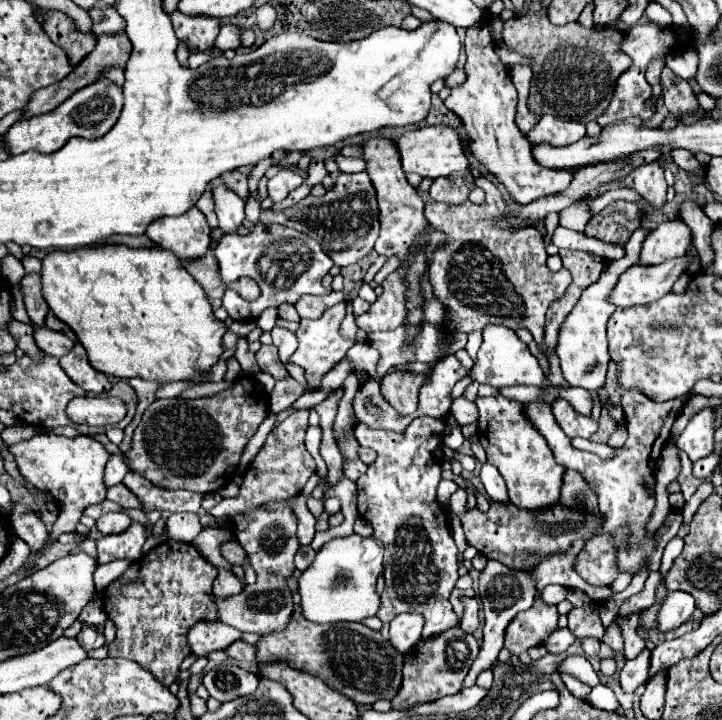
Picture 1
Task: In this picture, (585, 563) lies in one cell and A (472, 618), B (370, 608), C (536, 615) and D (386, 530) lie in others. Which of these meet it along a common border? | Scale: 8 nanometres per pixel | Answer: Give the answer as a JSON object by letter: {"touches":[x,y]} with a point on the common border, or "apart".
{"A":"apart","B":"apart","C":"apart","D":"apart"}

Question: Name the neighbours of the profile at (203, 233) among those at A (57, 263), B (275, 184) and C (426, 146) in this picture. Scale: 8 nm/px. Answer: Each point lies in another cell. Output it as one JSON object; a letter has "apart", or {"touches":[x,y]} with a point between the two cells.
{"A":{"touches":[170,251]},"B":"apart","C":"apart"}

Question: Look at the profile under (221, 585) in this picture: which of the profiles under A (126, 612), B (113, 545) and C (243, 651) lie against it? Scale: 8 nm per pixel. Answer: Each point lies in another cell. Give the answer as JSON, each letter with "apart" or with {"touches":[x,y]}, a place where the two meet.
{"A":{"touches":[212,585]},"B":"apart","C":"apart"}

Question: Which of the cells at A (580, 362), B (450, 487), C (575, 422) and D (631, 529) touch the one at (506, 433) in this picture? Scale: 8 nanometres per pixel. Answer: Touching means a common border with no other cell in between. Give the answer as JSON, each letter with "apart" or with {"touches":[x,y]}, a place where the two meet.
{"A":"apart","B":"apart","C":"apart","D":{"touches":[544,438]}}

